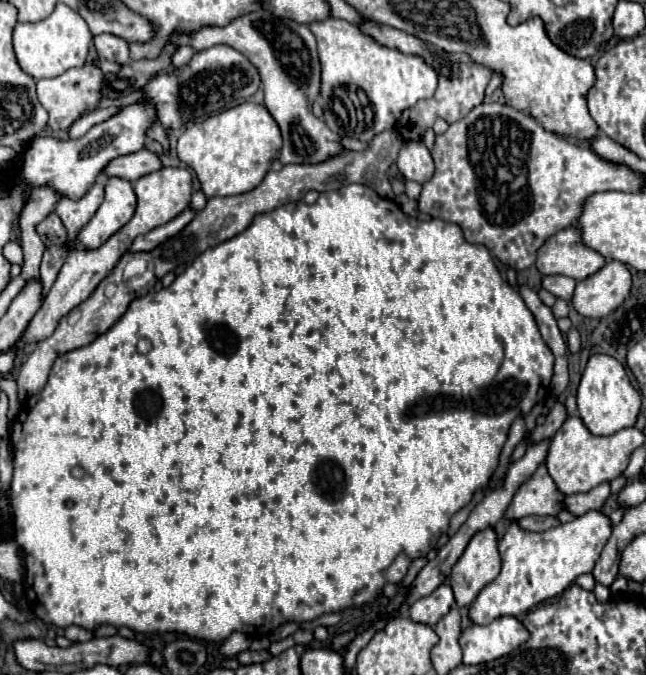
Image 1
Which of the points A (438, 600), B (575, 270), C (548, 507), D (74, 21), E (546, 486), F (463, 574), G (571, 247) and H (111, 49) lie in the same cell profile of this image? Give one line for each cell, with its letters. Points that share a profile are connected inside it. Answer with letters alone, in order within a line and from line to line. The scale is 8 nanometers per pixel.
A
B G
C E
D
F
H

